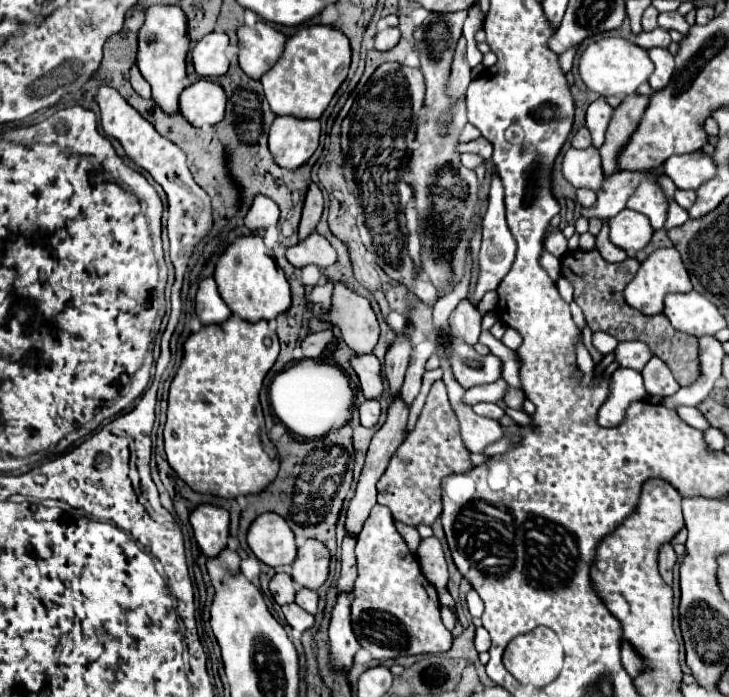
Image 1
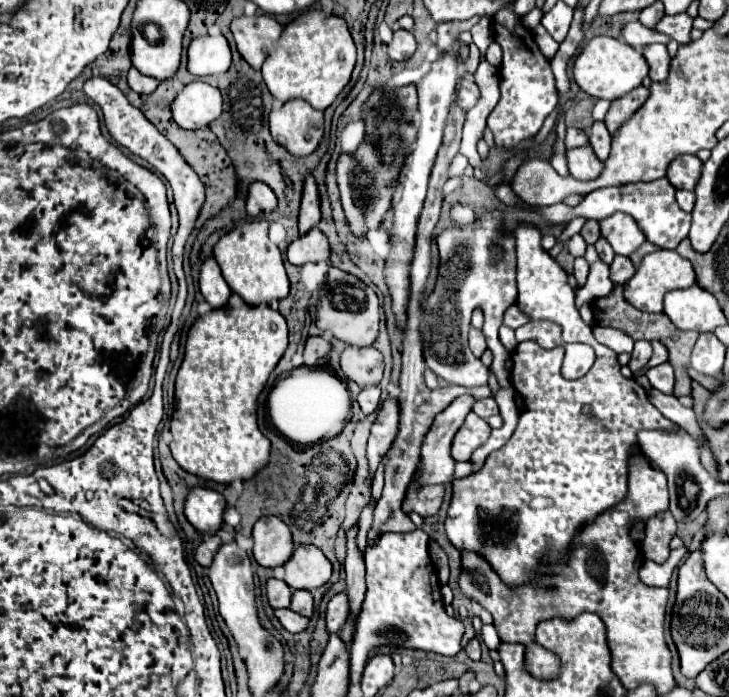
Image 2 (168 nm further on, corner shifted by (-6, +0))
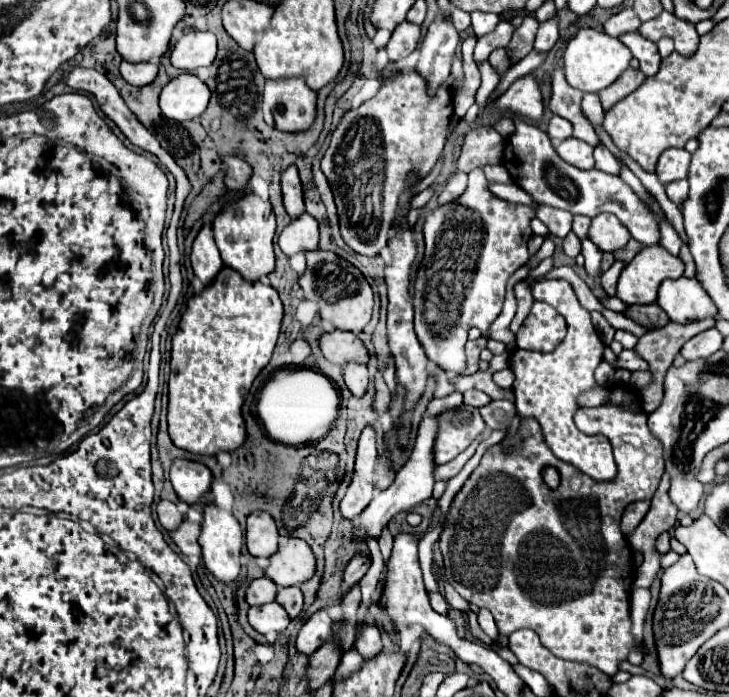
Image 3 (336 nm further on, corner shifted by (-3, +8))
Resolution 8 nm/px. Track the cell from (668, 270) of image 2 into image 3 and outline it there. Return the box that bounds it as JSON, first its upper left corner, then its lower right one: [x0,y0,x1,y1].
[617,246,683,304]

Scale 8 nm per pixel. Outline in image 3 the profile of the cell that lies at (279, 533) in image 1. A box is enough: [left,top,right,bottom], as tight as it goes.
[245,512,279,558]

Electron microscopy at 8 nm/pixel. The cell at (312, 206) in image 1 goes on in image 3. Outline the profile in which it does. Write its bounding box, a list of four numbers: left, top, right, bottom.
[281,166,305,218]

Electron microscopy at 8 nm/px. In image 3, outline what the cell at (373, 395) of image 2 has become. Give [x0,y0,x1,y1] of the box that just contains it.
[343,364,369,396]

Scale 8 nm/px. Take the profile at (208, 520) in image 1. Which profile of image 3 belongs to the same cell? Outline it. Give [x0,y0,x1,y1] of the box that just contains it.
[171,458,211,504]

